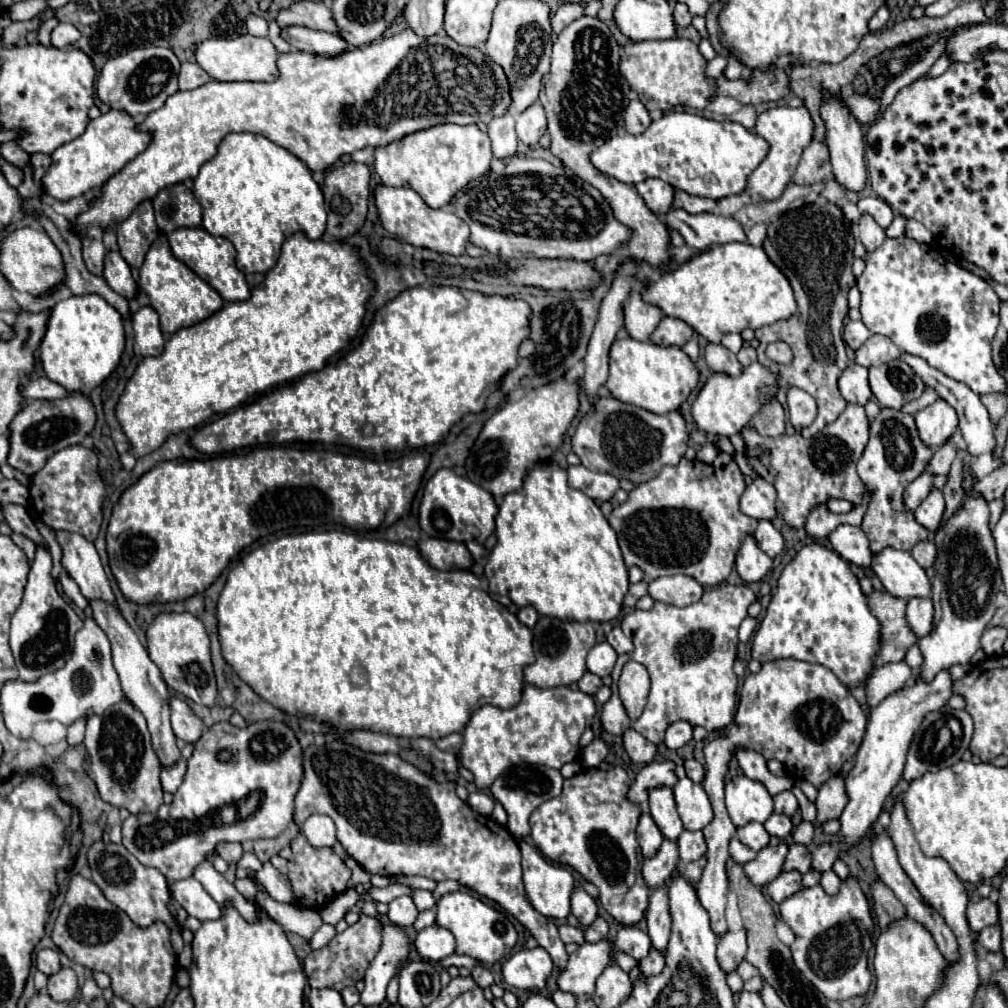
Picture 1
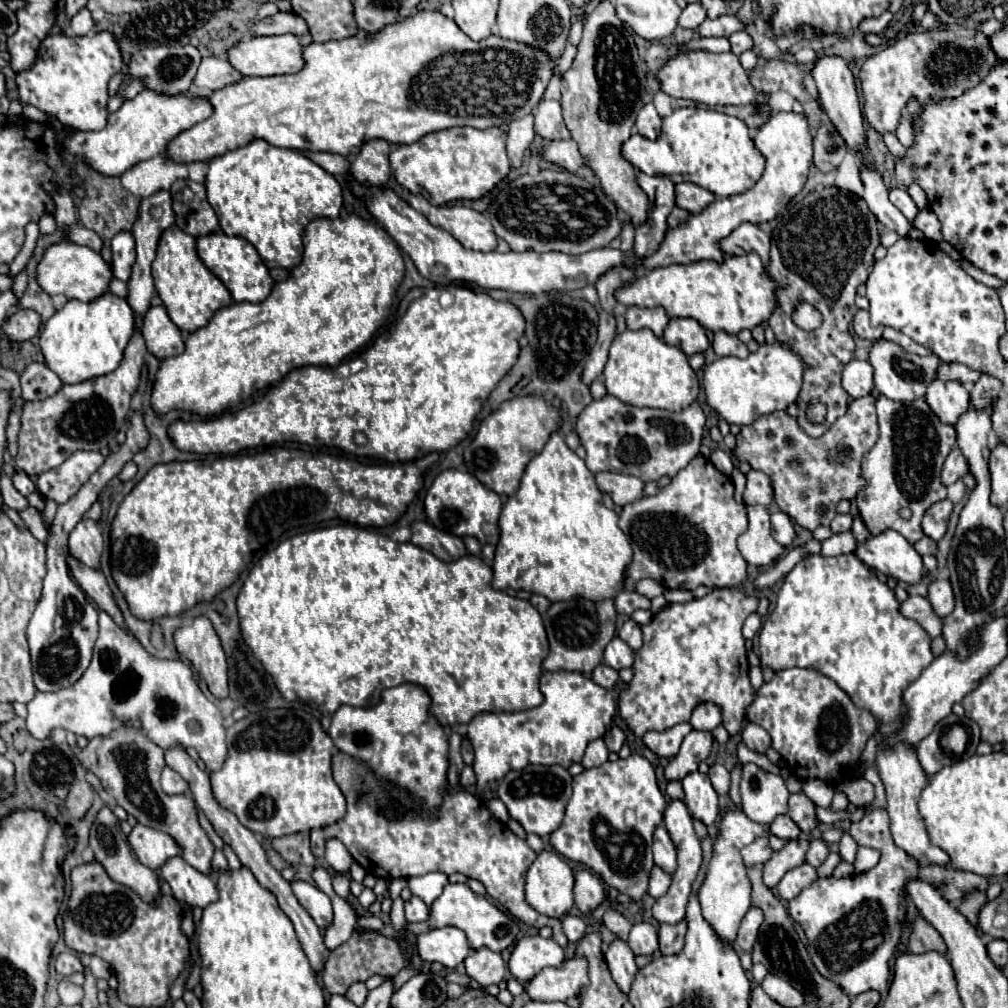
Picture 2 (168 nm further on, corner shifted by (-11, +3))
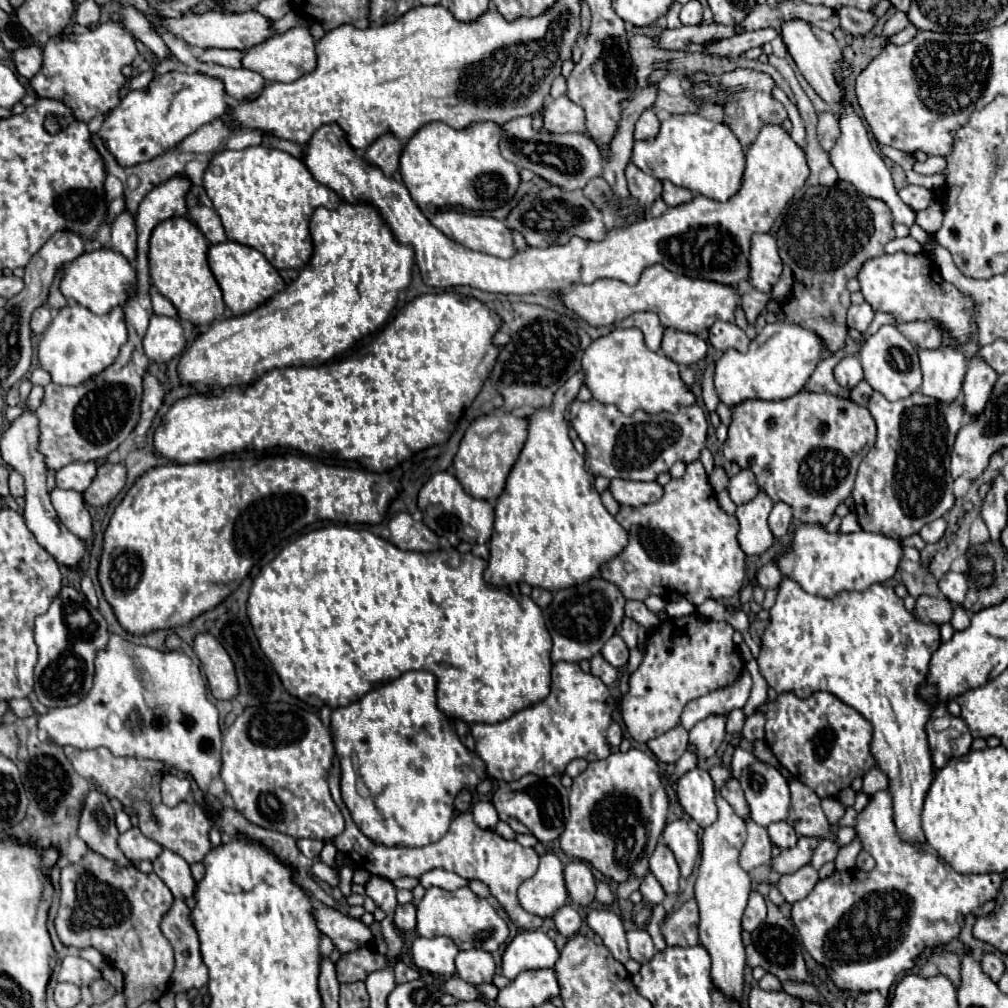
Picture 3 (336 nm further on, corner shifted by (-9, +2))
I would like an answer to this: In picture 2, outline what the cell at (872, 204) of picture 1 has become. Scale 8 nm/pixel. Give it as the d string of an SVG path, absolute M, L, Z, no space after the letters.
M893 188L893 190L889 192L889 200L901 210L901 214L903 214L909 222L913 222L913 218L917 216L917 206L915 206L915 202L911 200L911 196L907 194L907 190L903 190L903 188Z

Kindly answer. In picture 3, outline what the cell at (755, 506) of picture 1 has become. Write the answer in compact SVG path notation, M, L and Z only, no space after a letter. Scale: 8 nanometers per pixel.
M741 469L737 475L733 475L729 479L727 491L735 505L743 505L743 503L751 501L751 497L755 497L755 493L759 493L759 487L755 483L755 475L749 469Z

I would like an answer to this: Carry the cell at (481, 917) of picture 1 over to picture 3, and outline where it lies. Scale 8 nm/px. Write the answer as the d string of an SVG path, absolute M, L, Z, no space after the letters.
M441 887L427 889L425 897L417 903L417 935L421 937L449 937L459 949L483 949L495 951L509 935L507 923L499 917L499 913L489 905L487 899L477 897L469 887L461 887L457 891L445 891Z

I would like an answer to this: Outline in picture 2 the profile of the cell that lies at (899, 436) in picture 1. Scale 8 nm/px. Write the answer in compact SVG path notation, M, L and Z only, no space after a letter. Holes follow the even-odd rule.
M879 396L877 416L879 440L863 458L863 476L869 484L859 496L859 512L873 536L891 528L915 544L925 536L921 528L925 510L947 496L939 474L945 458L957 444L957 434L953 426L945 426L937 420L937 416L933 416L929 404L923 398L905 404ZM901 506L909 506L913 510L911 520L903 520L899 516Z

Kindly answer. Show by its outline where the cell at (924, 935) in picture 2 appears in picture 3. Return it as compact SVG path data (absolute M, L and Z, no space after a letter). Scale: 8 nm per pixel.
M947 951L939 955L931 955L921 975L927 979L935 975L945 975L955 987L959 987L961 985L961 959L955 953L947 953Z

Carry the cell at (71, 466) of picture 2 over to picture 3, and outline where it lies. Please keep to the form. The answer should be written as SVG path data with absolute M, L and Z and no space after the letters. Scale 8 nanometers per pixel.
M71 463L57 471L57 487L59 489L73 489L73 491L85 491L91 481L95 479L97 465L95 463Z

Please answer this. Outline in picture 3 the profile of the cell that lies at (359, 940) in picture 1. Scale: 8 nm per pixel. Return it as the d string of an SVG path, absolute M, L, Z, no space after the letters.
M363 947L363 949L357 949L355 953L341 955L337 963L337 979L341 983L365 981L369 973L383 969L385 963L387 963L385 955L379 955L373 947Z

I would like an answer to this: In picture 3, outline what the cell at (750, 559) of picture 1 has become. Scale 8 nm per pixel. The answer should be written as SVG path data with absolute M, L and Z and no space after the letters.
M759 491L749 503L737 507L739 519L739 545L745 555L759 555L773 545L773 535L767 527L767 517L771 513L773 501L765 491Z

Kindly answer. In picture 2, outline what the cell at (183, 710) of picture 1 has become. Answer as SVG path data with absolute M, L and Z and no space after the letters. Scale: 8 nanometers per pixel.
M99 612L99 638L97 638L95 648L93 648L91 664L89 664L89 668L83 672L83 676L81 676L73 686L69 686L69 688L61 688L61 690L55 690L55 692L35 692L33 700L27 702L27 712L29 712L29 714L27 714L27 730L29 730L29 734L35 736L37 740L45 740L53 728L65 728L65 730L69 730L69 732L73 732L73 734L77 734L77 736L85 736L85 738L105 736L105 734L109 734L109 732L113 730L113 726L117 724L115 718L119 718L119 720L123 720L123 722L125 722L125 720L133 720L133 718L137 718L137 720L139 720L139 726L145 728L145 732L149 732L149 738L151 738L155 744L159 744L163 750L165 750L165 748L171 748L171 746L175 746L175 744L181 744L183 748L193 746L193 748L199 752L201 760L207 764L207 770L209 770L209 772L221 768L221 764L225 762L225 756L227 756L223 716L221 716L219 708L217 708L213 702L209 702L209 700L205 698L205 694L199 690L197 682L193 680L193 672L191 672L191 668L189 668L187 664L183 664L181 660L159 660L159 658L153 658L153 656L151 656L151 654L149 654L149 652L147 652L147 650L145 650L145 648L143 648L135 638L131 638L125 630L117 628L117 624L113 624L111 616L105 614L105 612Z

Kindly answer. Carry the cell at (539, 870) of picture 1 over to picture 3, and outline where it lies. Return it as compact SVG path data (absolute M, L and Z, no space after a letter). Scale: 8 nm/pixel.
M547 853L539 861L537 873L523 881L519 887L519 905L533 915L553 917L555 909L567 903L567 889L563 881L563 865L553 855Z

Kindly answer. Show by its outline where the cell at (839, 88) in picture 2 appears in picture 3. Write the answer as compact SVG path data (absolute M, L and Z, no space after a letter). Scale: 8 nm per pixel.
M791 19L785 21L781 27L781 37L793 57L793 61L797 63L799 71L803 73L803 77L813 85L813 89L827 101L827 103L835 103L839 101L839 85L835 85L835 65L839 65L839 61L843 59L841 49L835 41L835 37L815 25L811 25L809 21L803 19Z

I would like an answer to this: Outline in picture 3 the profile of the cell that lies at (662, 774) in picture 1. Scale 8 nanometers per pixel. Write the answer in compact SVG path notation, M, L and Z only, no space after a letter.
M709 715L707 719L699 721L689 731L689 739L697 747L699 759L707 759L707 757L715 755L717 747L723 743L723 739L727 735L725 723L727 723L727 715Z

